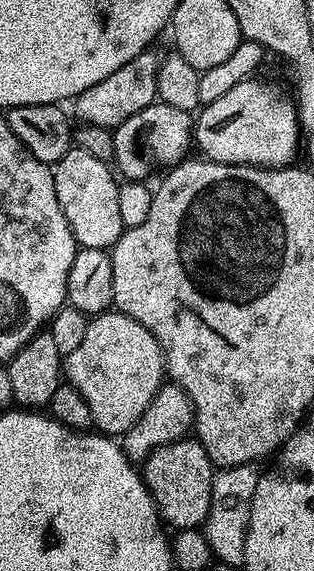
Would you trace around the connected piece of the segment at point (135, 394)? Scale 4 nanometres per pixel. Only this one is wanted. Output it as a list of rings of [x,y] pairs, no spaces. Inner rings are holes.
[[[108,309],[88,322],[85,341],[63,359],[63,375],[85,397],[94,430],[121,437],[137,425],[165,382],[163,346],[141,321],[133,321],[124,311]]]

